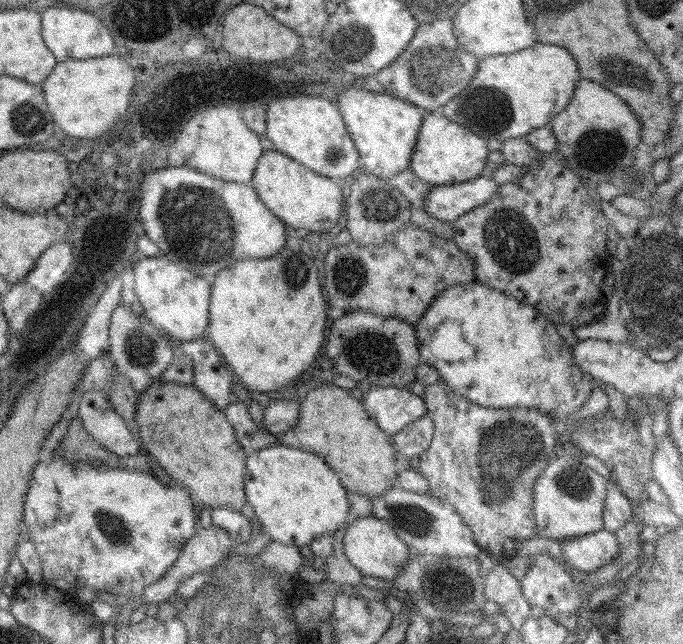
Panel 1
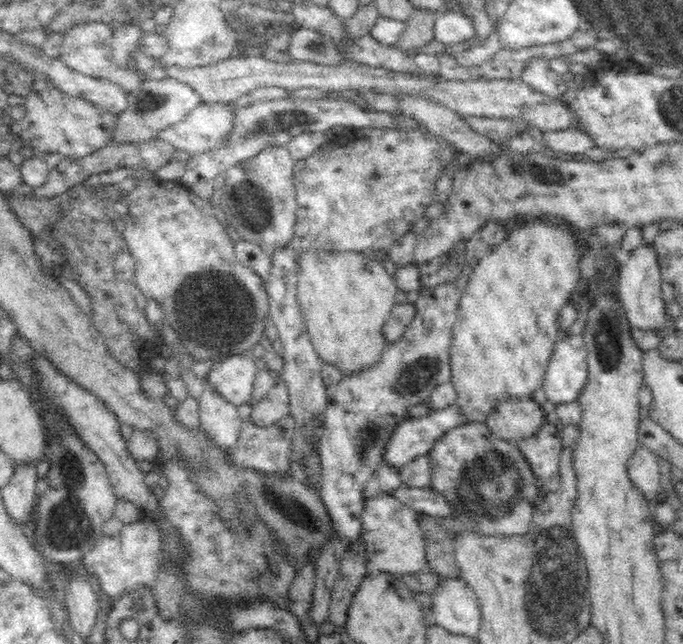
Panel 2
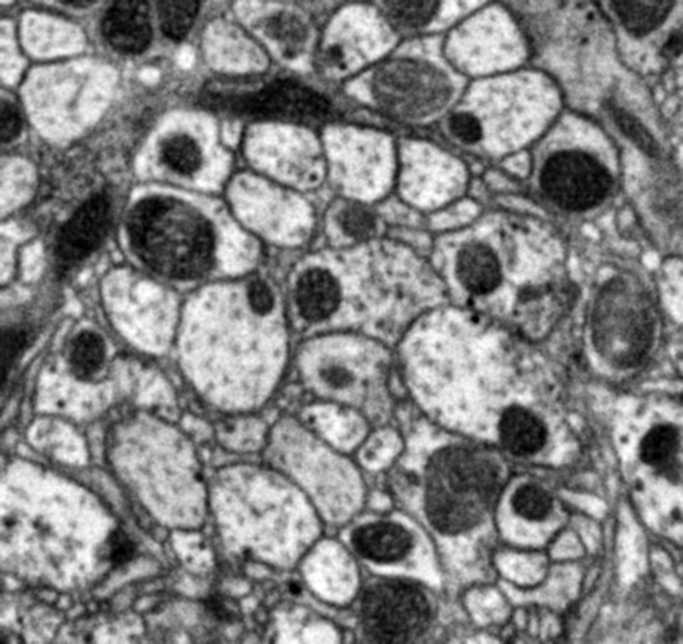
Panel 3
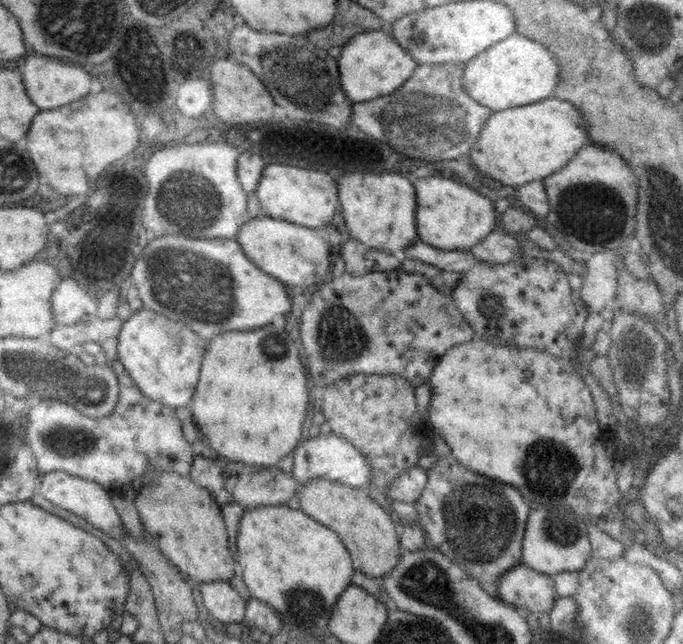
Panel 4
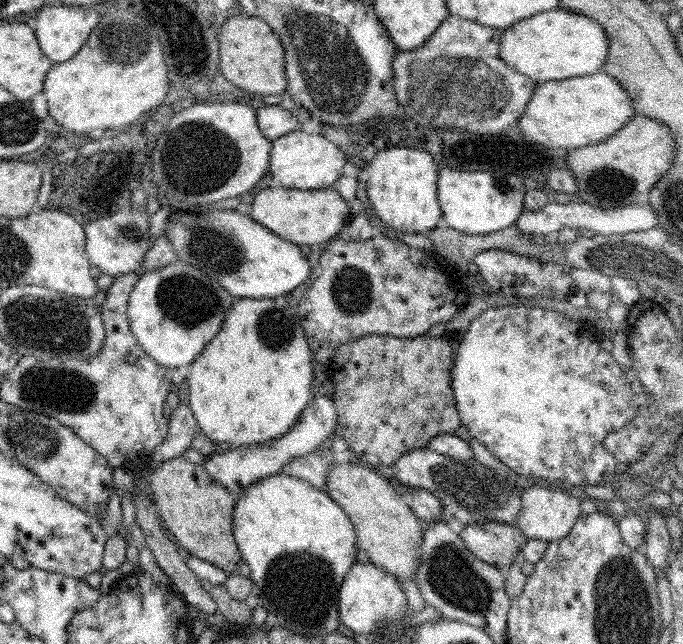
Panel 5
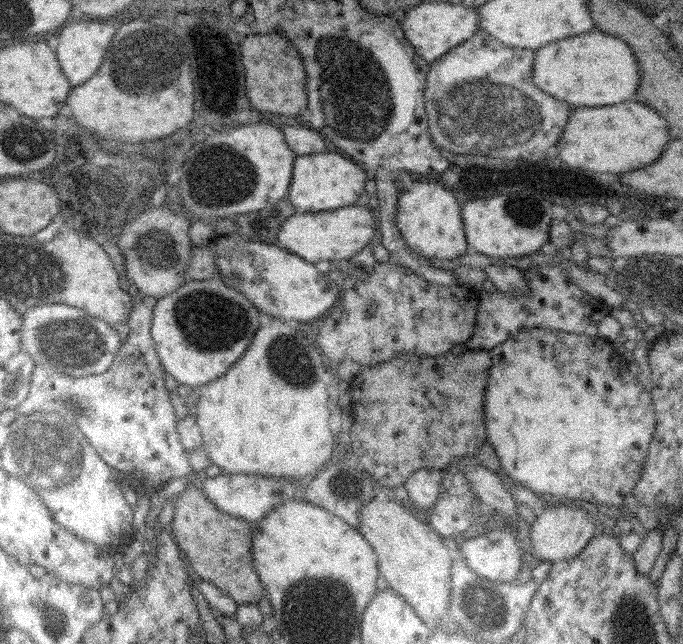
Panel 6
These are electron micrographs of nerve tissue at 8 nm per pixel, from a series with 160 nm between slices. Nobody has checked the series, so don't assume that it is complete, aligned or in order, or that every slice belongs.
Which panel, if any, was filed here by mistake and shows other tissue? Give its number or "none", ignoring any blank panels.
2

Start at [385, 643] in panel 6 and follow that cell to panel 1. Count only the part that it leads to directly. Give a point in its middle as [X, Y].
[371, 546]

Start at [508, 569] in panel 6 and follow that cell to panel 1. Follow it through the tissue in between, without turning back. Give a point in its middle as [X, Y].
[593, 552]

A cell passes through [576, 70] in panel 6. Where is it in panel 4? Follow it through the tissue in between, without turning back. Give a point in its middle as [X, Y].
[519, 71]

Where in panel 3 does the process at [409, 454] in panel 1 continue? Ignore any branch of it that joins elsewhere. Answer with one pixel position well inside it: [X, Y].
[383, 446]

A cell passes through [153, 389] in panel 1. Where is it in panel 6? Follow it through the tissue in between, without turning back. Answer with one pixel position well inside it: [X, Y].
[220, 547]

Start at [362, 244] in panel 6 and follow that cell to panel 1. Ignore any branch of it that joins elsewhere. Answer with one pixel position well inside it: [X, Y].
[301, 198]

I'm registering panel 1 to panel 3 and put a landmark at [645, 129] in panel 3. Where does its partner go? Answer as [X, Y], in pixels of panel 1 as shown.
[680, 100]

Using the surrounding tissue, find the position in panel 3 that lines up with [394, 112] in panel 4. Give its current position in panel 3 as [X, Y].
[393, 76]

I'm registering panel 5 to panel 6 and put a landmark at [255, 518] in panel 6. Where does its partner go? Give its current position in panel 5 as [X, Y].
[244, 499]

